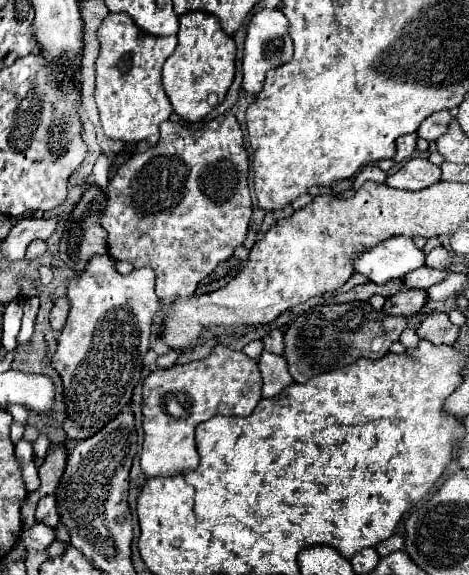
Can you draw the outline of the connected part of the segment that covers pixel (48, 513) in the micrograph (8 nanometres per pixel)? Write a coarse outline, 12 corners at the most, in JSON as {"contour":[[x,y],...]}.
{"contour":[[55,494],[39,500],[35,518],[51,528],[57,524]]}

